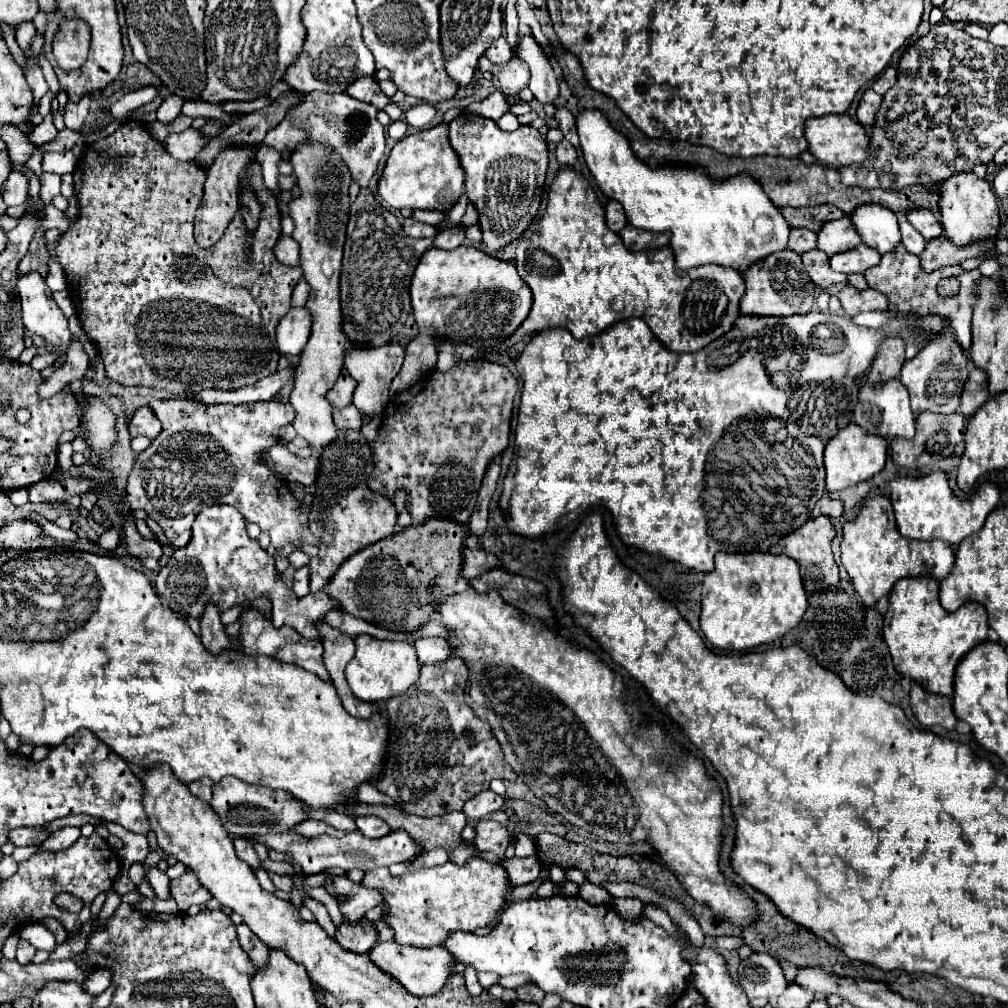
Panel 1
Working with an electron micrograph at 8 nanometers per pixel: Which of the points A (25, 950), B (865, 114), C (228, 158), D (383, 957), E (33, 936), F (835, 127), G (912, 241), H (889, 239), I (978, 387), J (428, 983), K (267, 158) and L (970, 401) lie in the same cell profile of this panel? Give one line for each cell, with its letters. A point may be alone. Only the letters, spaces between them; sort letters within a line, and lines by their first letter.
A
B
C
D J
E
F
G
H
I L
K

